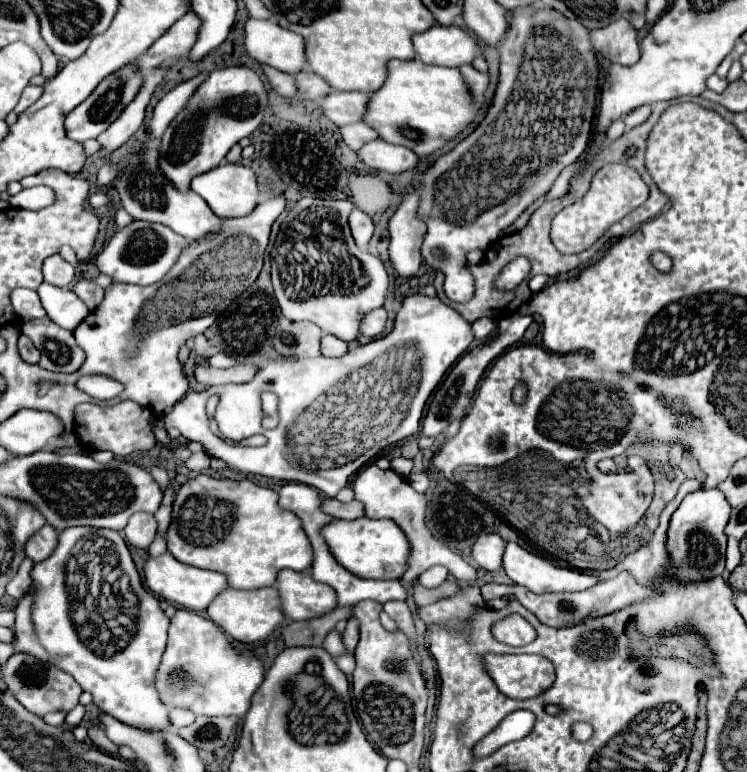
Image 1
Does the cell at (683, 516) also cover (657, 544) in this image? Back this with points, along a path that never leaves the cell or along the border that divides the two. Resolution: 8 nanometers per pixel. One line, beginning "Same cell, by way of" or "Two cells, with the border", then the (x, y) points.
Two cells, with the border (665, 571), (667, 570), (669, 559), (666, 535), (668, 527), (670, 527), (670, 519), (672, 519), (674, 511), (678, 509), (684, 497), (690, 493)

